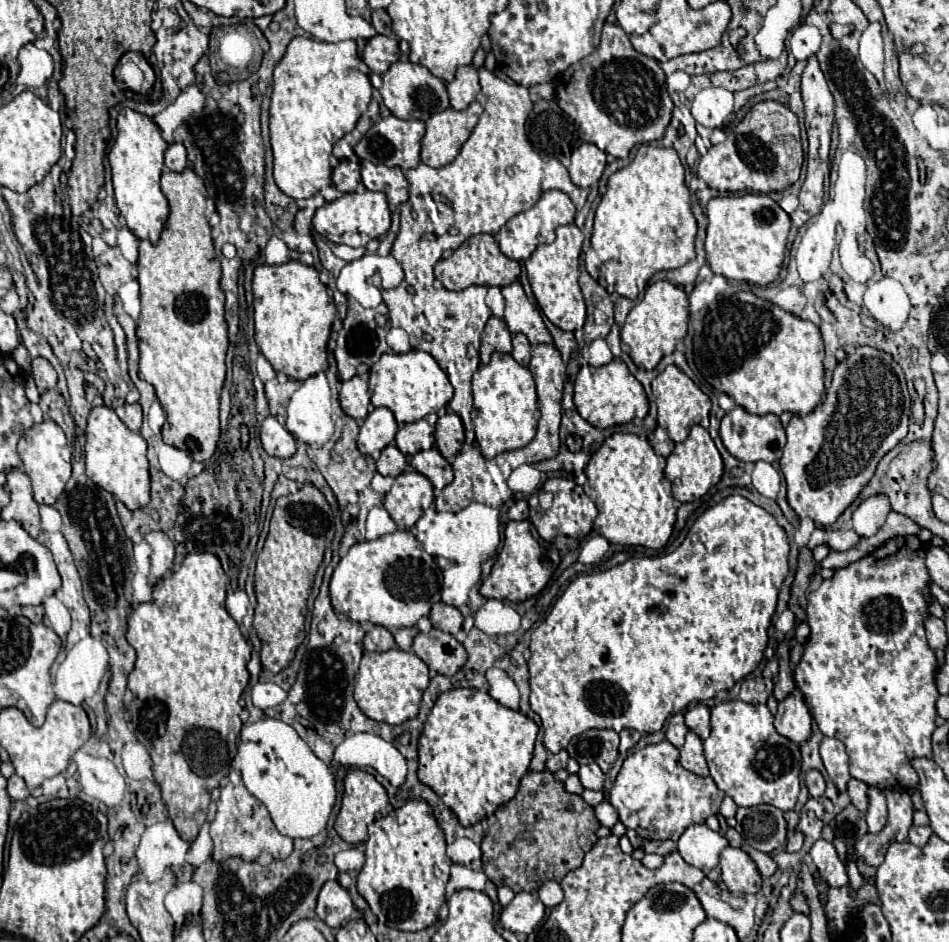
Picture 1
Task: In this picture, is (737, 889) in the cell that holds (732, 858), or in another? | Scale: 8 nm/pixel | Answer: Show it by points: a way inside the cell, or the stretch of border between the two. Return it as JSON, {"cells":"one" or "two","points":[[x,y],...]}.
{"cells":"one","points":[[739,885]]}

